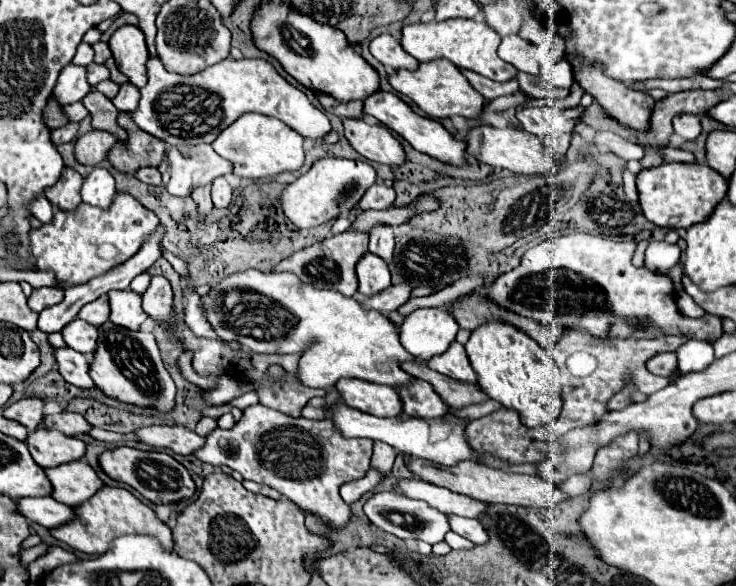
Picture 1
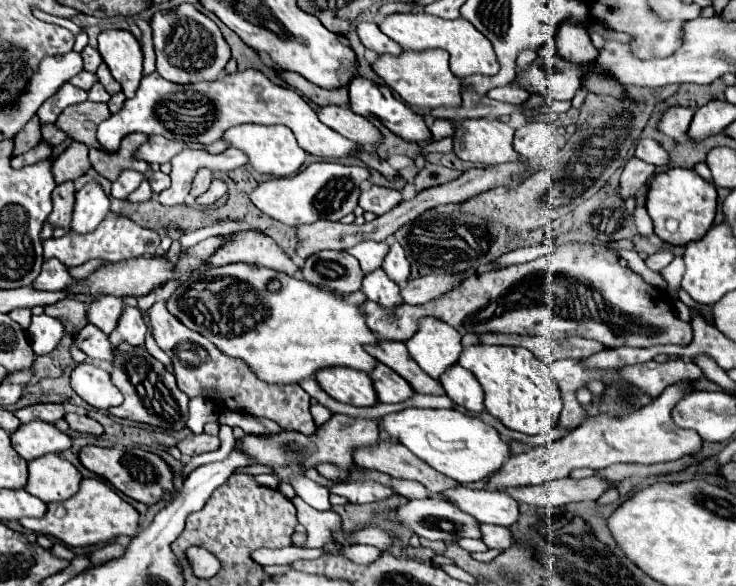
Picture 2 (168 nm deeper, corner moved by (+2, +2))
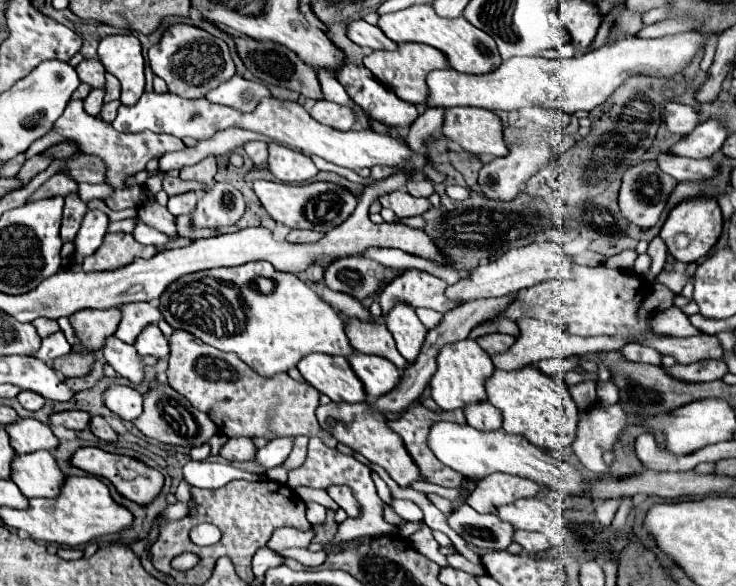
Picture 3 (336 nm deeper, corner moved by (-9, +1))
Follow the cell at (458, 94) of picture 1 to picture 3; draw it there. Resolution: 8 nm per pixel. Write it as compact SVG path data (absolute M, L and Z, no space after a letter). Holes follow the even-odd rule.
M403 43L397 51L373 51L363 59L363 65L389 89L393 89L403 101L413 105L425 105L429 97L427 75L435 69L449 69L449 59L431 45Z

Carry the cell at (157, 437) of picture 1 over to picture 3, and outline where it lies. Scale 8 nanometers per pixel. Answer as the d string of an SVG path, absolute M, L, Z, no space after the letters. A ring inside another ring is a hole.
M233 437L219 449L219 455L227 461L251 461L255 449L257 447L251 443L249 437Z

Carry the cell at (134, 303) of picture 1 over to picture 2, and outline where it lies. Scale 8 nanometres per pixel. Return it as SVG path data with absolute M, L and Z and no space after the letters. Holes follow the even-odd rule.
M126 306L116 330L110 334L112 346L120 346L122 342L128 342L130 346L142 346L146 336L146 324L138 308Z

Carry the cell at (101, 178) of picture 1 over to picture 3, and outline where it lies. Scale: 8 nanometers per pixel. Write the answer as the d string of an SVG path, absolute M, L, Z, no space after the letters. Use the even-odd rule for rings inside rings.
M99 209L87 211L87 215L81 223L81 229L77 231L77 237L75 237L75 253L77 253L79 263L83 261L83 257L91 255L103 243L109 223L111 221L103 211L99 211Z

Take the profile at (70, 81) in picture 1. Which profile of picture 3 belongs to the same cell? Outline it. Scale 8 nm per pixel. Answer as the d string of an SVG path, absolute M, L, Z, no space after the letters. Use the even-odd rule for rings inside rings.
M73 99L67 109L63 111L63 115L55 121L53 129L43 135L41 139L37 139L29 149L27 149L27 157L33 157L45 149L49 149L51 145L55 143L61 143L61 141L77 141L79 145L79 151L83 153L93 153L93 155L101 155L101 159L105 161L107 165L107 183L111 183L115 187L115 195L105 199L107 207L113 209L113 211L119 211L119 209L127 209L127 207L139 207L141 201L139 201L139 191L141 187L133 187L133 189L125 189L123 187L123 181L127 175L133 175L137 171L143 171L147 167L147 163L153 159L153 157L163 157L165 153L171 153L171 151L183 151L185 149L185 143L173 135L159 135L159 133L153 133L153 131L143 131L143 133L119 133L115 131L109 123L105 121L99 121L97 117L91 117L85 113L83 109L83 99Z

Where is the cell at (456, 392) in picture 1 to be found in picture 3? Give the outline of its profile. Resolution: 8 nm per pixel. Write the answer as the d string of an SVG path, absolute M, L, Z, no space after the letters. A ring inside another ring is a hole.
M347 319L347 337L359 353L385 357L401 371L409 367L409 361L397 351L395 339L383 323L375 323L375 327L371 327L371 323L355 323L355 319Z

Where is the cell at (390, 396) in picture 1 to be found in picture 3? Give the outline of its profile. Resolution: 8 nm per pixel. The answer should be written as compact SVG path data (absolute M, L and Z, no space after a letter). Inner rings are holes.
M307 355L299 367L307 383L315 385L319 393L325 393L335 403L365 403L367 391L347 359L331 355Z

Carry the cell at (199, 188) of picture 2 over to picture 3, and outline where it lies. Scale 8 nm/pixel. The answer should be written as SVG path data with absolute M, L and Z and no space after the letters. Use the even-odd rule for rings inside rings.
M207 157L203 161L199 161L197 165L191 165L191 167L183 167L181 169L181 179L185 181L197 181L201 185L205 185L207 189L213 187L213 177L217 173L217 163L215 163L215 157Z

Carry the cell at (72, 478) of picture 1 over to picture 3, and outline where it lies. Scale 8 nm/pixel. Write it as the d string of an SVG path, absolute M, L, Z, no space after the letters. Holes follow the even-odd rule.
M35 451L31 455L15 457L11 479L29 499L33 497L55 499L59 497L67 475L59 469L53 453Z

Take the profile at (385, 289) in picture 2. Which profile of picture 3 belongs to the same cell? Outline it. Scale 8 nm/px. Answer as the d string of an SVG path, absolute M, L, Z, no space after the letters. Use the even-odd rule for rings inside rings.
M397 301L385 315L381 315L381 319L393 333L401 355L413 363L419 353L419 343L423 343L423 335L427 333L427 327L419 321L415 307L405 301Z

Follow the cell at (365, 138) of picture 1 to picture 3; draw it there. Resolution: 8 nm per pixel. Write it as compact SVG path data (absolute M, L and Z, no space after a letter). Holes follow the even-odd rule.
M317 101L311 109L311 117L319 119L319 123L335 127L339 131L351 131L355 125L355 113L353 109L345 105L337 105L331 101Z

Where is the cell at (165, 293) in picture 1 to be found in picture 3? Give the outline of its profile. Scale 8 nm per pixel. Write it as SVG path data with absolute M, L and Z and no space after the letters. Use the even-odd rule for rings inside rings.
M183 329L173 331L173 335L169 337L169 345L171 345L169 367L167 367L169 385L175 387L175 391L179 391L181 395L185 395L195 409L207 413L211 421L219 427L219 431L225 433L227 437L243 435L243 437L275 439L275 437L305 435L305 437L319 437L327 447L337 445L337 439L331 433L327 433L315 417L321 393L309 383L299 383L291 379L287 373L275 375L273 379L263 379L261 375L255 375L255 371L251 371L237 355L223 353ZM203 355L227 363L231 375L227 379L217 379L217 381L201 377L195 371L195 361Z

